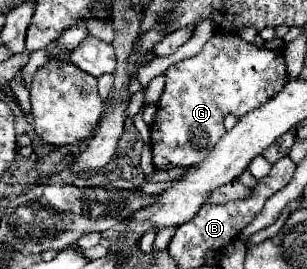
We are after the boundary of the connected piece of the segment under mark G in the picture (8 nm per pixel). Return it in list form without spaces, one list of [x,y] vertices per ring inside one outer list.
[[[214,33],[212,39],[204,45],[204,49],[184,61],[174,63],[166,71],[166,87],[158,101],[158,113],[150,127],[150,147],[152,147],[152,163],[160,171],[168,171],[172,167],[190,167],[198,165],[206,155],[214,149],[218,139],[224,135],[224,117],[228,113],[242,117],[248,111],[264,105],[270,101],[278,91],[284,89],[286,77],[286,63],[278,51],[260,49],[254,43],[240,39],[236,33]]]

